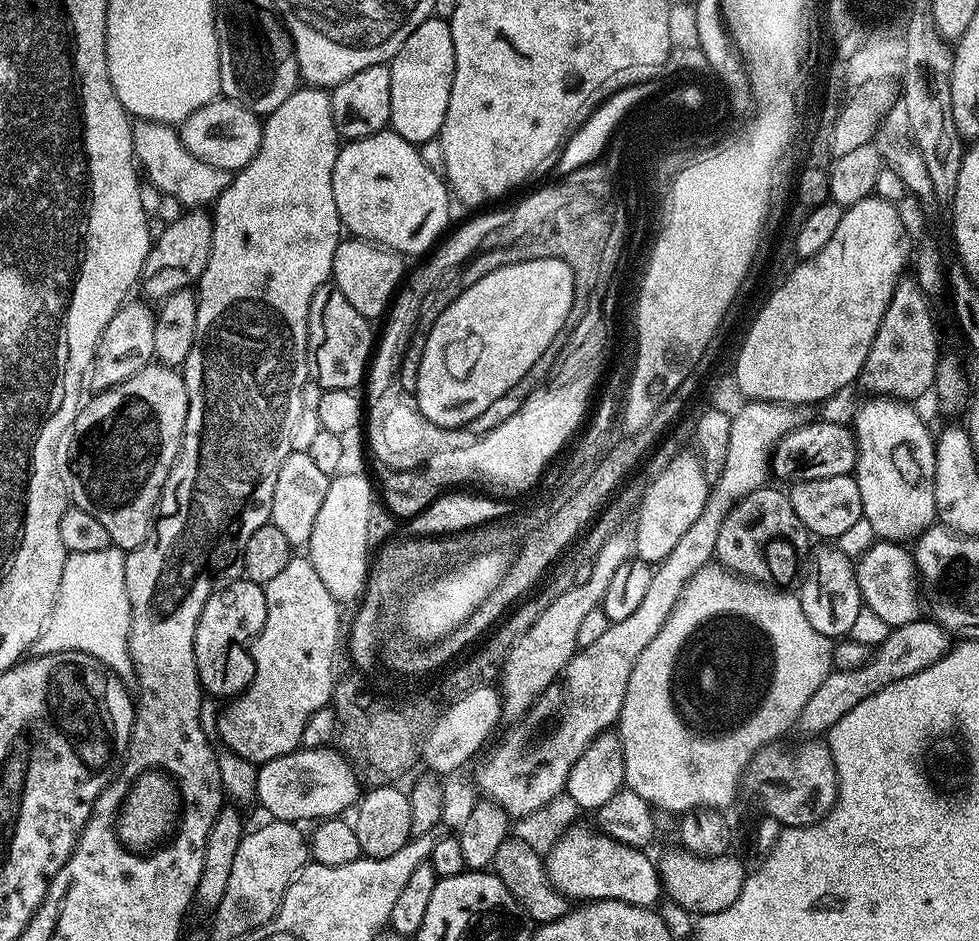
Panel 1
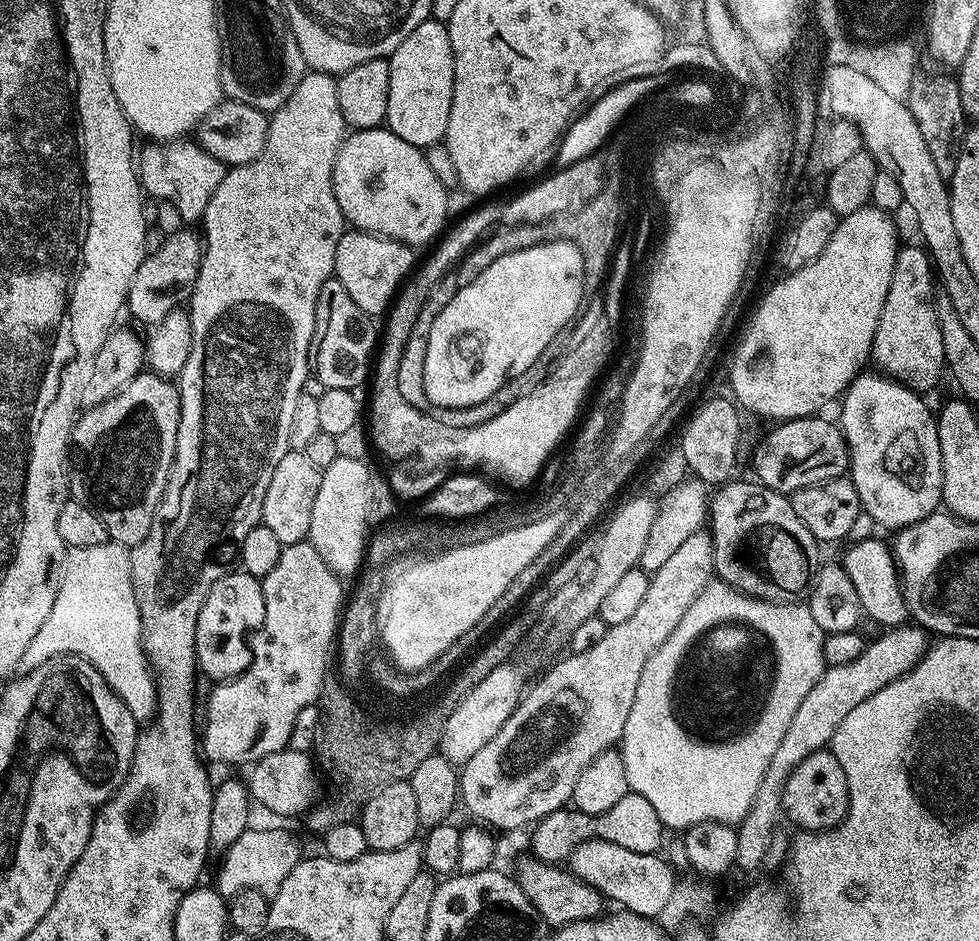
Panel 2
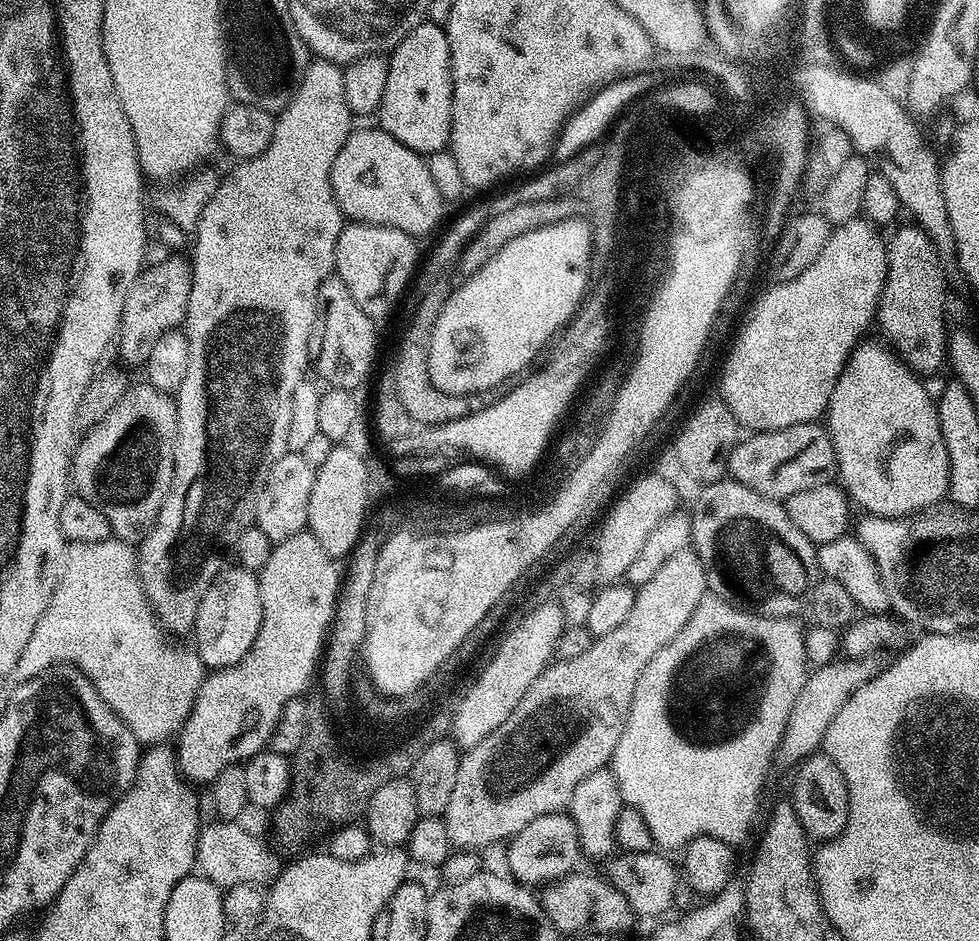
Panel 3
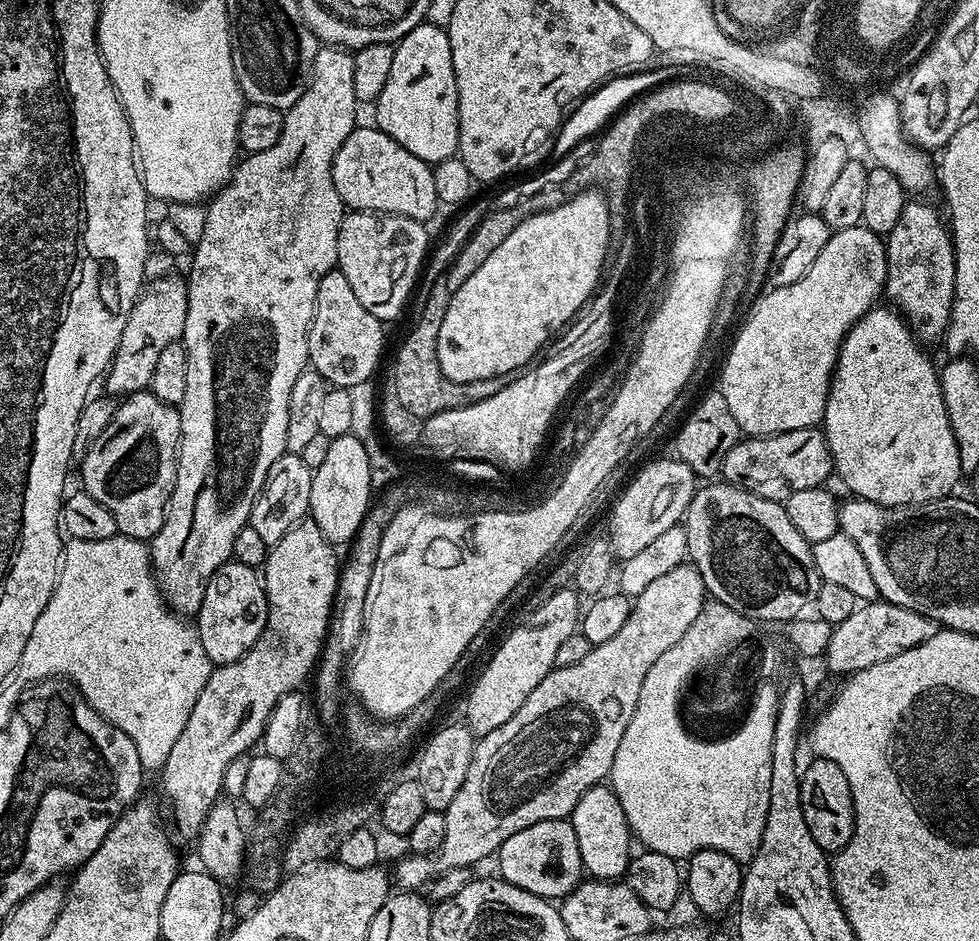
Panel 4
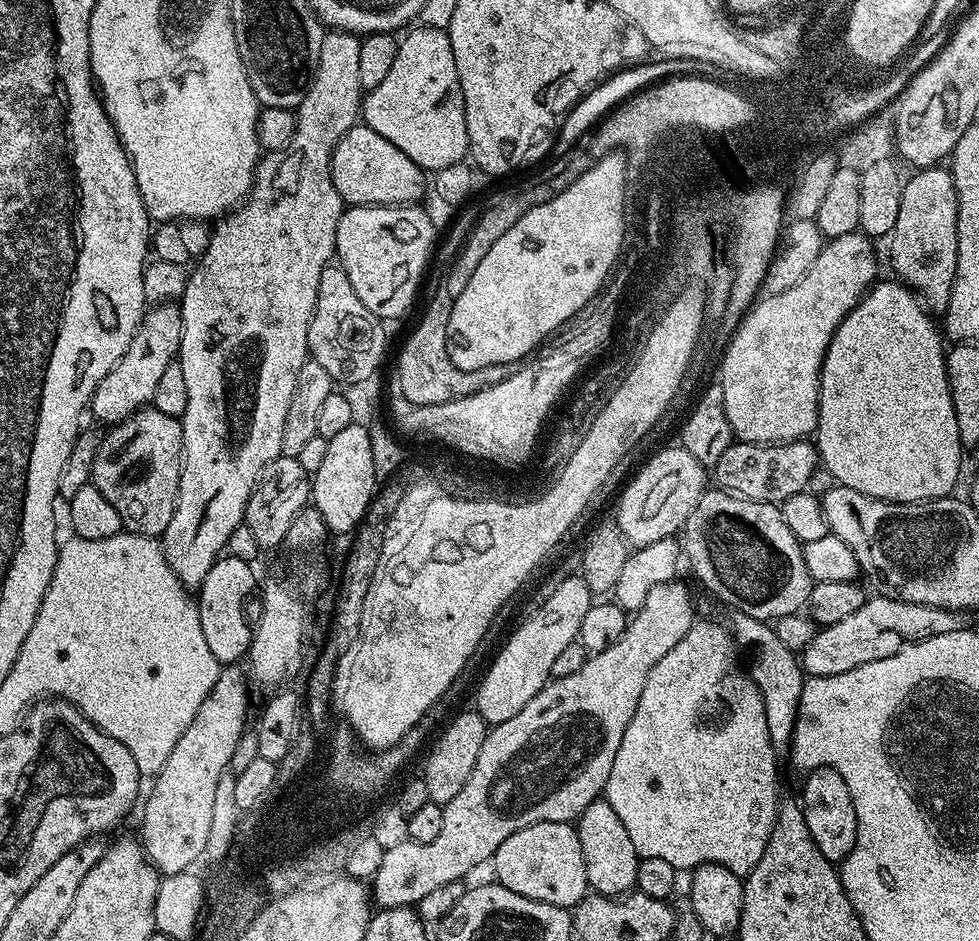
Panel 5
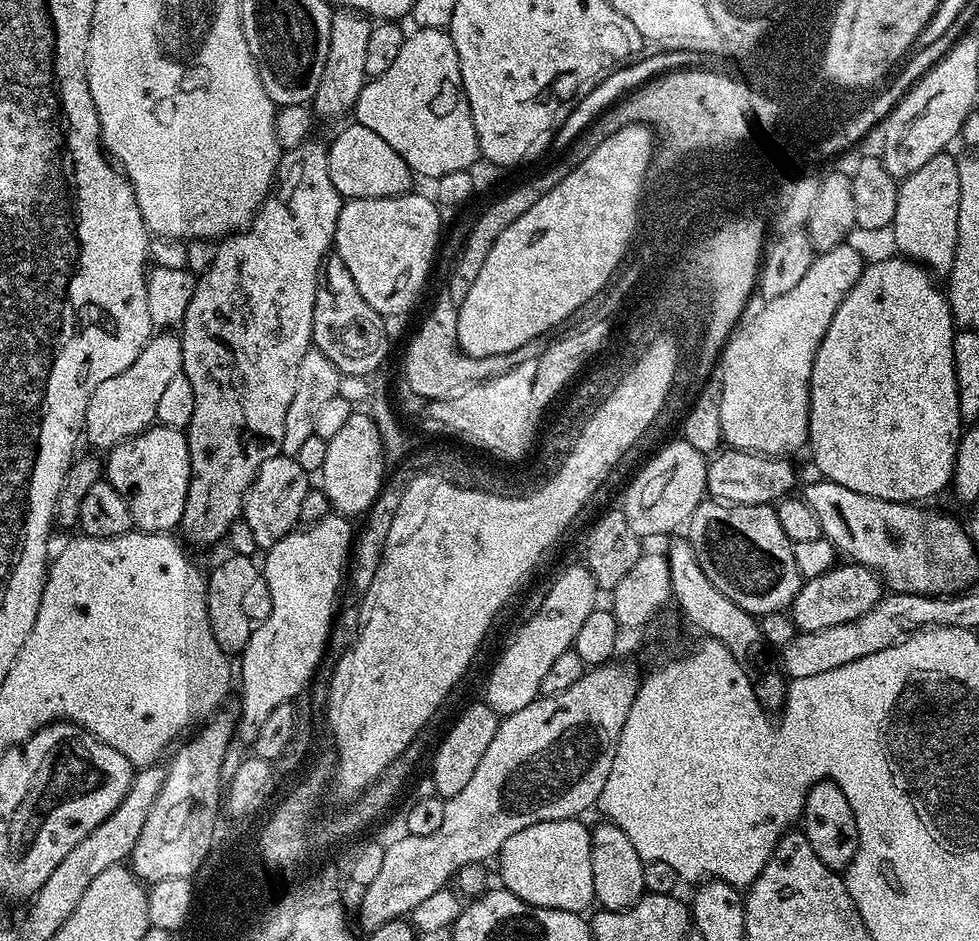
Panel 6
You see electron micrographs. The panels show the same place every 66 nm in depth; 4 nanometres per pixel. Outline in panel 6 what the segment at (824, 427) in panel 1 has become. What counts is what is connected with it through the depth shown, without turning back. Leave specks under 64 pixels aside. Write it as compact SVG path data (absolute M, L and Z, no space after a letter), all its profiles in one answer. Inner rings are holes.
M724 450L708 460L706 474L707 495L713 501L727 505L769 504L778 502L789 495L792 487L797 487L796 469L791 459L767 458L753 452Z

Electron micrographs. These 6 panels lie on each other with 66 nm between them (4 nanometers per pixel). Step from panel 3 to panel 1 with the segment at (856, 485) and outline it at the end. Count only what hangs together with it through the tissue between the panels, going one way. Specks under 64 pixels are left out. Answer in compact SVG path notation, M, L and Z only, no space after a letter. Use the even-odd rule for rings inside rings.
M885 394L871 397L856 412L854 435L856 438L856 467L854 475L858 482L858 494L862 494L863 519L874 526L880 540L893 542L911 541L931 528L937 519L934 486L936 485L936 442L934 432L924 425L924 420L907 400Z

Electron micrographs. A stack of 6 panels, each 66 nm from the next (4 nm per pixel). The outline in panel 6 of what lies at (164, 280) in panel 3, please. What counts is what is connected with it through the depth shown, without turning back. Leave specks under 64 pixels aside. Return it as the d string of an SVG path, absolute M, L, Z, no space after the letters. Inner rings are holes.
M170 334L153 335L142 354L130 366L126 366L122 374L106 378L106 382L102 382L94 390L94 394L90 394L82 433L85 441L88 439L96 448L111 450L123 440L138 436L156 424L158 402L162 399L162 393L175 376L181 375L184 366L179 335L166 335Z

